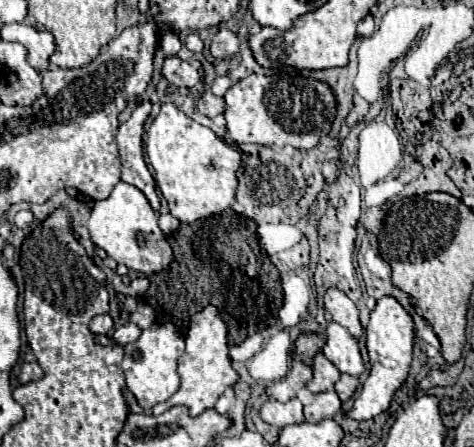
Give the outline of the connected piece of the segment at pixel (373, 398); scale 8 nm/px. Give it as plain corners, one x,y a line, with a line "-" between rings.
384,296
376,302
374,310
370,312
370,322
366,326
366,348
370,354
370,376
366,378
360,396
354,400
354,408
350,410
350,418
354,420
370,420
380,412
388,410
392,394
402,386
408,376
410,362
412,362
412,344
414,344
414,322
412,316
402,308
402,304
392,298

